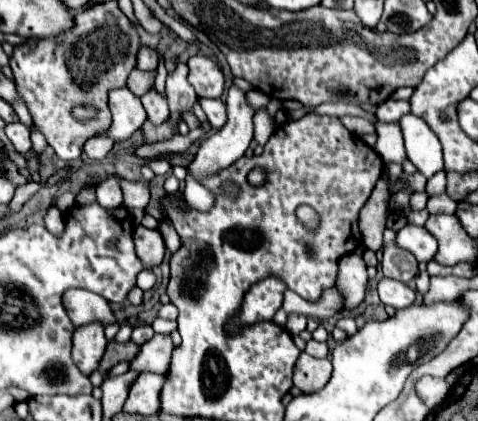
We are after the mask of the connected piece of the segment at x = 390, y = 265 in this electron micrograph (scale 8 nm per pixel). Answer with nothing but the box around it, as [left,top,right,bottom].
[382,229,418,283]

